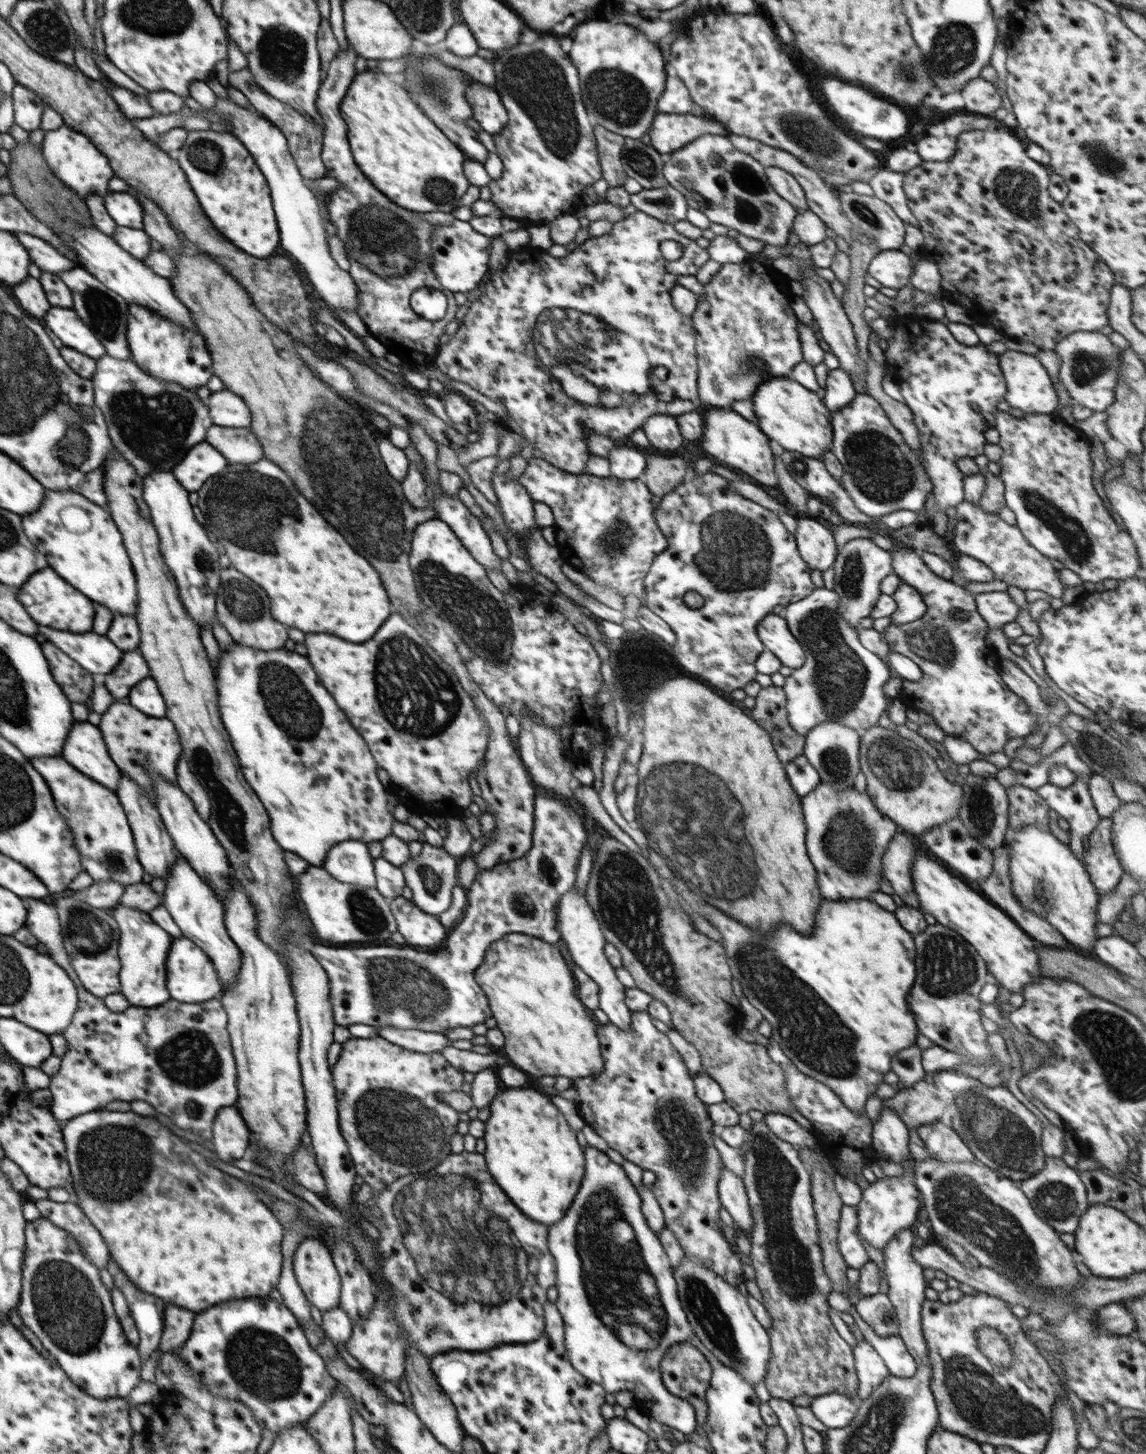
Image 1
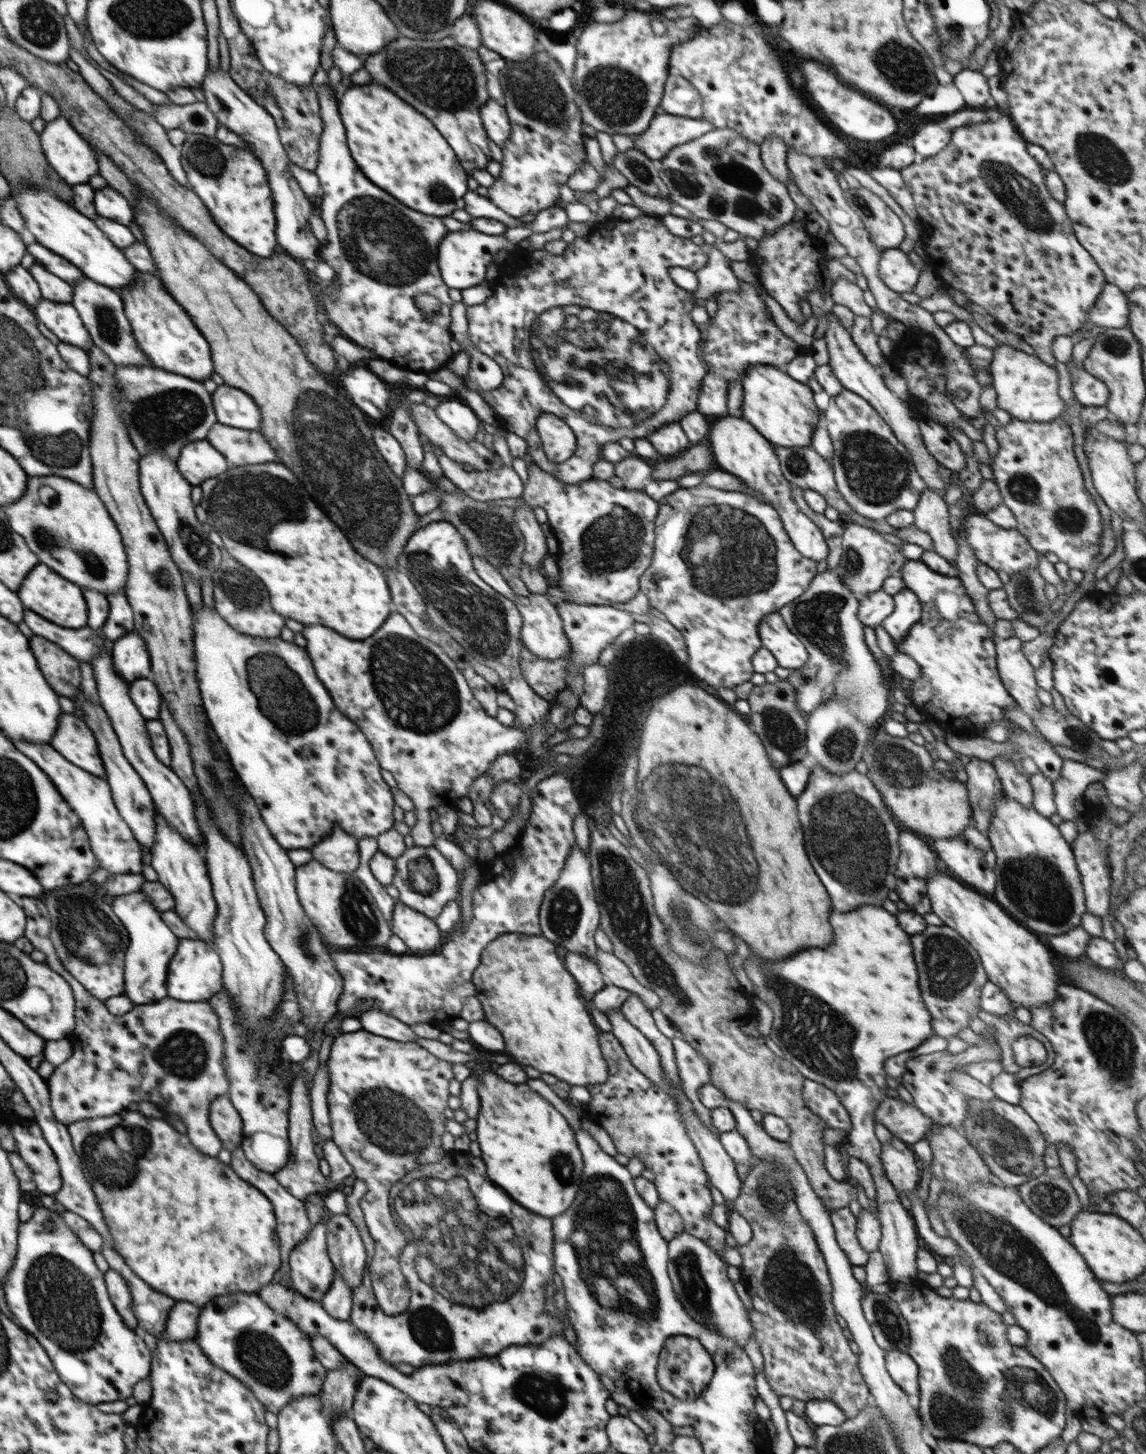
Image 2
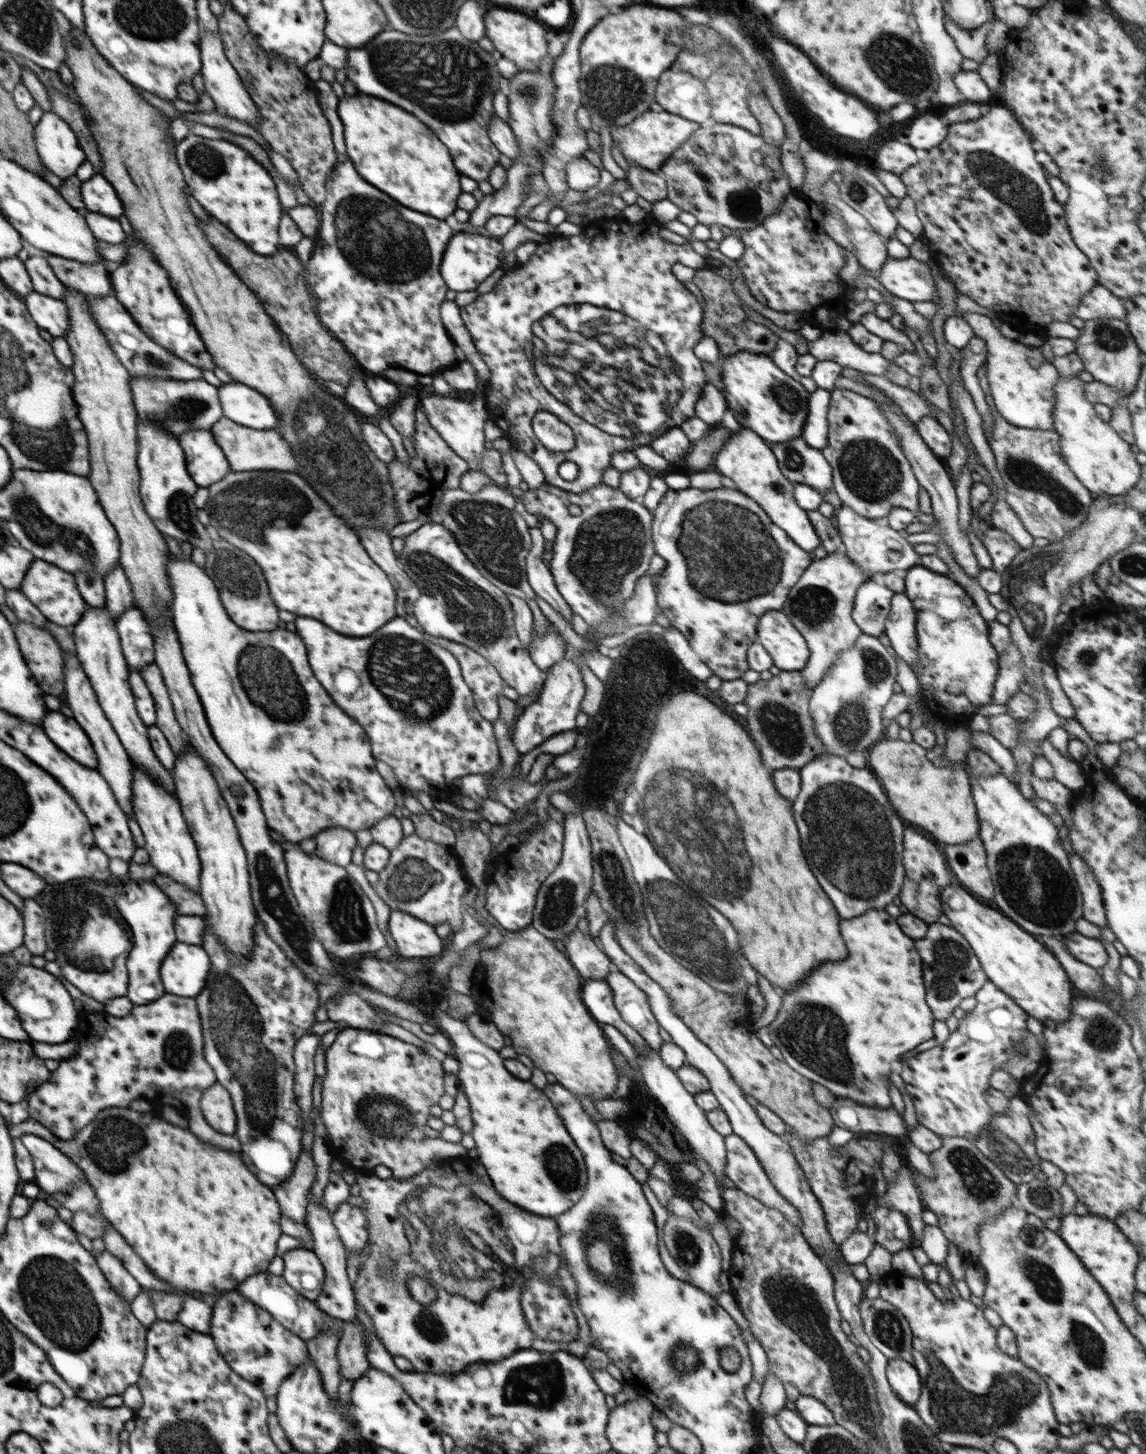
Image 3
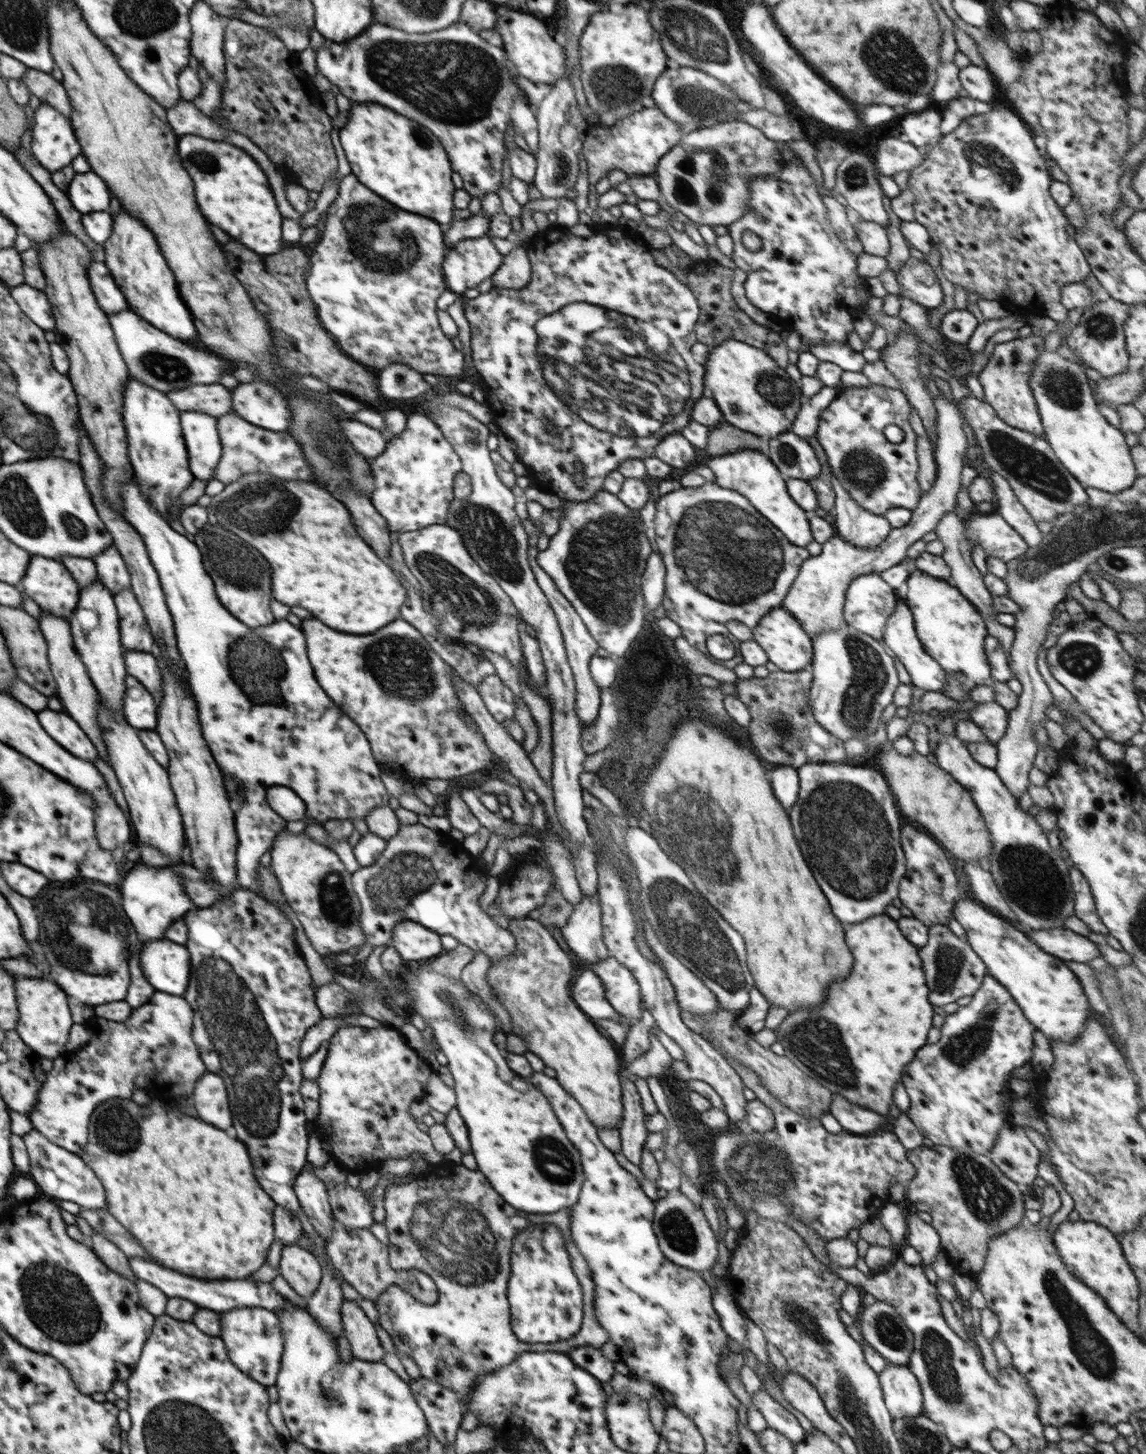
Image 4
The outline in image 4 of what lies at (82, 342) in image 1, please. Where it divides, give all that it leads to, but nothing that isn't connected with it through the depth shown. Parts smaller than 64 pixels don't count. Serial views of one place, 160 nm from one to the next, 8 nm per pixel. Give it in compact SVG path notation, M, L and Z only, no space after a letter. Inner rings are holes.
M24 283L20 286L10 287L10 294L34 324L45 331L52 331L55 328L54 313L44 291Z

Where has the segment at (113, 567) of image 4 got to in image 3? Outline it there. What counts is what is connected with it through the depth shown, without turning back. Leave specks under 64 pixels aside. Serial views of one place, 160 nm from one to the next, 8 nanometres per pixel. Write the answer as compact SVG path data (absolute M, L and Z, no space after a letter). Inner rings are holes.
M120 564L103 578L105 588L105 607L114 619L134 606L132 585Z

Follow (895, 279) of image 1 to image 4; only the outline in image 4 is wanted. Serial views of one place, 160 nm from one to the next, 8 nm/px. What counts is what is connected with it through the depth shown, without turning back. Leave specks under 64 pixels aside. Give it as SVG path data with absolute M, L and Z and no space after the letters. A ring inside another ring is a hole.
M908 258L906 264L897 272L897 281L900 289L900 296L910 298L922 307L928 310L938 308L943 303L944 293L939 280L932 280L932 284L926 284L918 278L920 274L920 266L924 266L924 270L930 266L924 260L916 258Z

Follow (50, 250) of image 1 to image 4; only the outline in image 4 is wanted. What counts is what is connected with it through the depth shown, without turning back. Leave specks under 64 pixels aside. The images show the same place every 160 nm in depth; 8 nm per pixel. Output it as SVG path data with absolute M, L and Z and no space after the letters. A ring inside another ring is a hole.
M101 258L90 263L87 268L87 277L98 304L106 314L119 313L129 309L125 296L114 282L108 267Z

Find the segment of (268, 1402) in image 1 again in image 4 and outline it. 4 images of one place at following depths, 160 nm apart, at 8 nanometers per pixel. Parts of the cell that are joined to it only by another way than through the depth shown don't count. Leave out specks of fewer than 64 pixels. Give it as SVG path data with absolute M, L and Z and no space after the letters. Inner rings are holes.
M260 1306L232 1309L221 1313L219 1336L226 1347L229 1359L245 1375L265 1387L275 1384L280 1372L284 1339L280 1328L279 1316Z

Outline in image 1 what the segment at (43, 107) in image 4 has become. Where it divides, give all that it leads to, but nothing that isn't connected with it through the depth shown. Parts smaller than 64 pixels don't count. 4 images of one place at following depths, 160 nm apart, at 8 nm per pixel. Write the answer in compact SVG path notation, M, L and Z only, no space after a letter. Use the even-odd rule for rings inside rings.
M68 125L45 131L41 151L52 172L80 198L91 194L104 197L110 192L109 182L115 177L115 172L108 157L85 134L72 130Z

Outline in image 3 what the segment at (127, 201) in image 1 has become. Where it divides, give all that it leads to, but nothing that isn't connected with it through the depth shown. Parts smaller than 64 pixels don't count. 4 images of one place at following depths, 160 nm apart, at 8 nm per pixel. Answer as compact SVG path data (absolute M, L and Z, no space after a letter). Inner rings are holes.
M95 174L81 184L86 210L118 219L125 210L115 188L101 174Z

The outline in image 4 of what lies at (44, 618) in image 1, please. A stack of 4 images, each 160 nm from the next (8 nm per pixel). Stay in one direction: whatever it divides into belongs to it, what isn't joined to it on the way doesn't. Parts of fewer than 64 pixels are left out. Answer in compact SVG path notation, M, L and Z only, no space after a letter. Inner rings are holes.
M31 555L23 591L41 610L64 619L75 611L81 589L68 569L57 560Z

